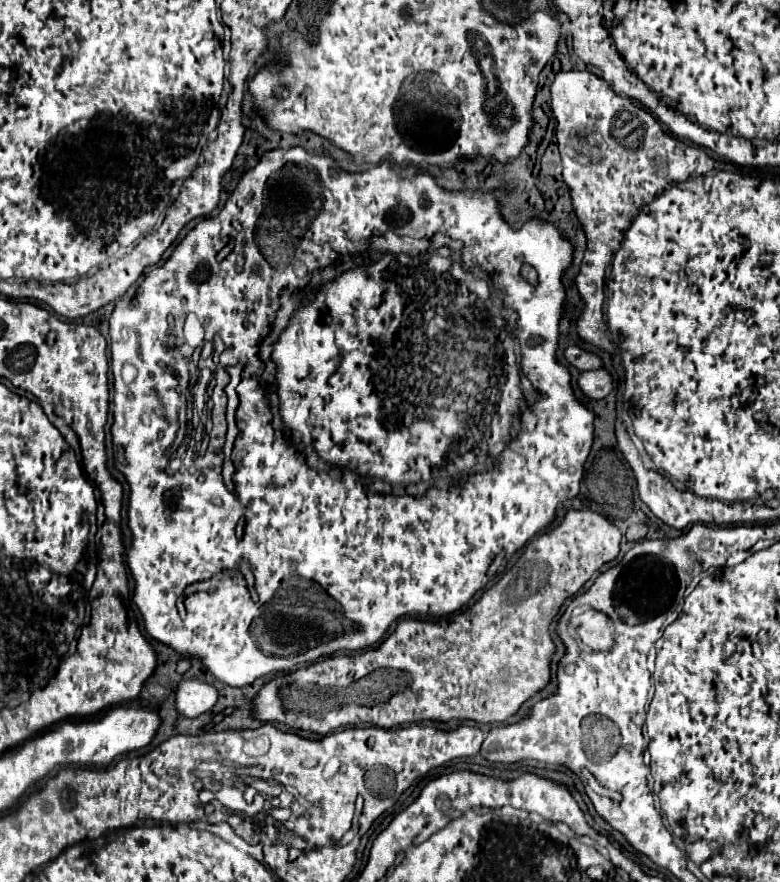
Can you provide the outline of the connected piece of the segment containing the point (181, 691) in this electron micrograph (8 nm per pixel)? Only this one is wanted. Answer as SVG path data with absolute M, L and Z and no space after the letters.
M182 680L176 686L174 694L174 706L178 714L186 718L196 718L210 710L218 700L218 692L214 686L198 682L198 680Z

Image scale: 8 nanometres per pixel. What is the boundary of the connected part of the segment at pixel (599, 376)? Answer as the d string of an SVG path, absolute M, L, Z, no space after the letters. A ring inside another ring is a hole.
M600 368L600 370L590 370L586 374L578 376L578 388L588 396L590 400L602 400L610 394L612 390L612 376Z

